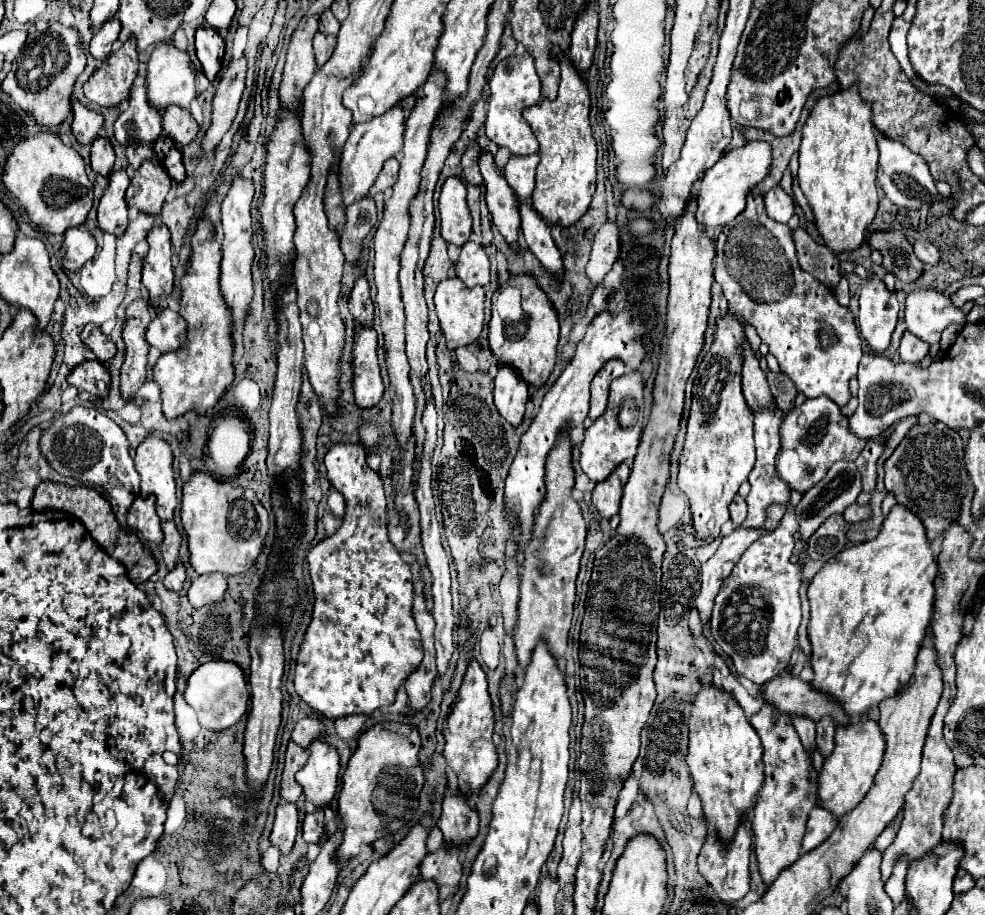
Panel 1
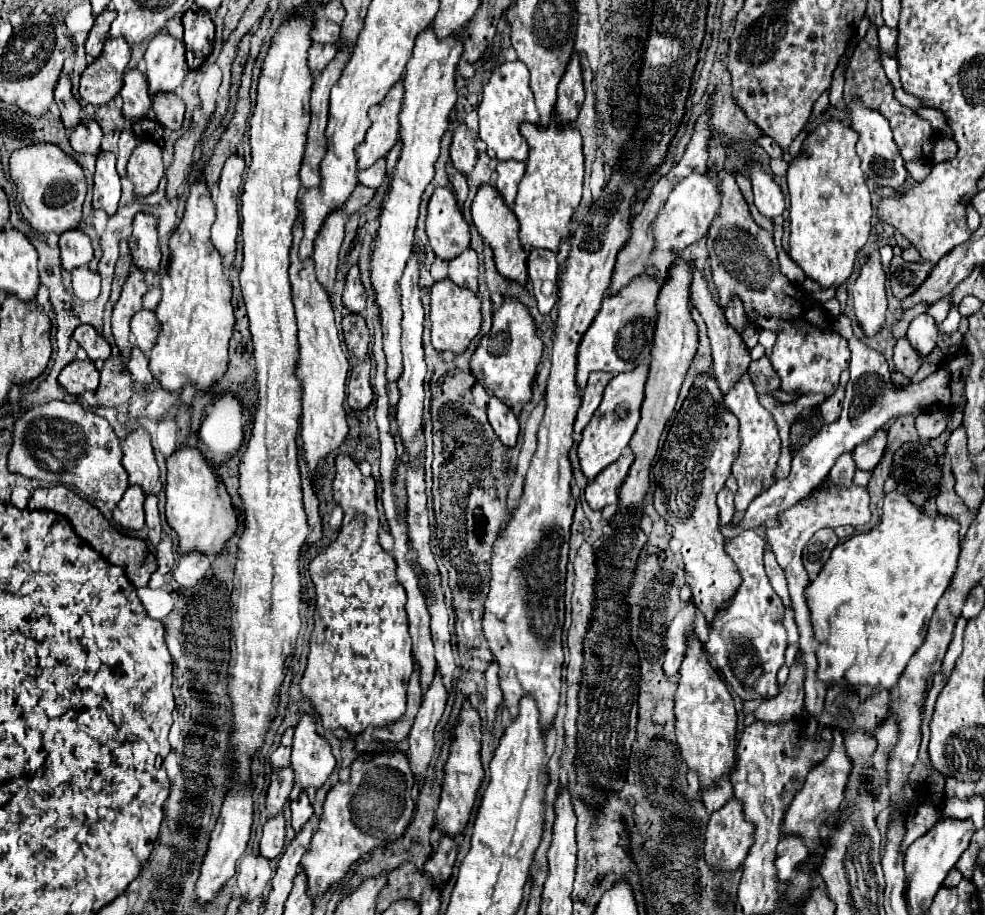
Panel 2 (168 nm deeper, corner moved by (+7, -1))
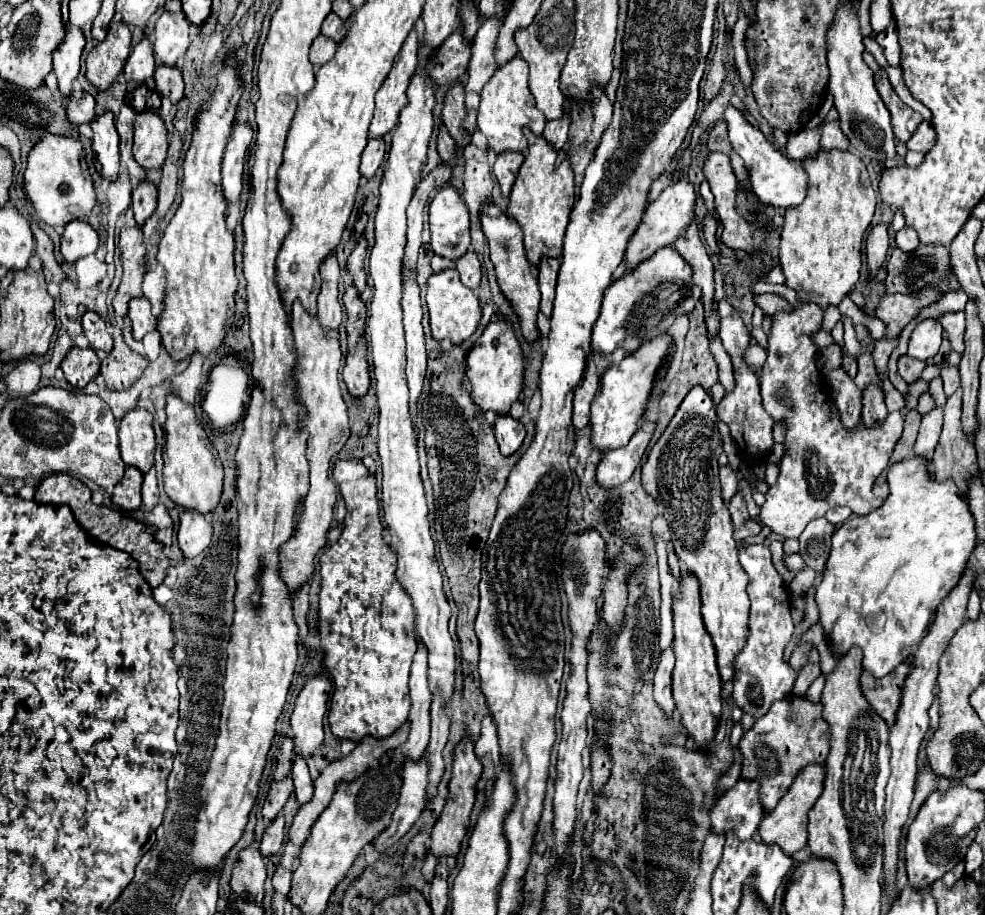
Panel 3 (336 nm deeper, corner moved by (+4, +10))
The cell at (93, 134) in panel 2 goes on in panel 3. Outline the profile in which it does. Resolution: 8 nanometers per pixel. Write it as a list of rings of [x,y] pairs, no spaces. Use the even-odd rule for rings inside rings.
[[[72,93],[66,99],[66,113],[68,113],[68,119],[74,125],[90,123],[96,117],[96,113],[94,113],[94,97],[90,93]]]

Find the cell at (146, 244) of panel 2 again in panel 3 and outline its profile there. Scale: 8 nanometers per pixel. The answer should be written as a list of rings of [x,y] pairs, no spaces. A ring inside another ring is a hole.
[[[148,179],[140,181],[138,187],[132,191],[132,211],[138,225],[144,225],[144,221],[154,213],[156,209],[156,185]]]

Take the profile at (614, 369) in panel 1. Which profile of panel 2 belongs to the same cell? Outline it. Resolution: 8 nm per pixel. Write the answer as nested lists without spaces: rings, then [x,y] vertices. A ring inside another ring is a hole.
[[[593,372],[589,376],[589,382],[587,382],[587,388],[583,392],[583,398],[581,398],[581,408],[577,412],[577,420],[575,420],[575,432],[581,434],[581,430],[589,424],[593,412],[597,410],[597,406],[601,404],[601,396],[603,396],[603,390],[607,386],[607,382],[613,378],[615,374],[613,372]]]

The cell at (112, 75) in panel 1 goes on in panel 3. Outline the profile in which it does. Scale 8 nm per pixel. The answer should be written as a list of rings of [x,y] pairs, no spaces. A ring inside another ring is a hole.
[[[112,21],[108,35],[86,57],[86,79],[98,87],[108,89],[116,75],[124,69],[130,55],[130,29],[122,21]]]

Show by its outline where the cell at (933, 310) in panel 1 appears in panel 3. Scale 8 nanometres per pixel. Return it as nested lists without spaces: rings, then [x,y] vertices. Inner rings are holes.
[[[924,319],[916,325],[908,341],[908,357],[928,361],[938,355],[942,343],[942,325],[934,319]]]

